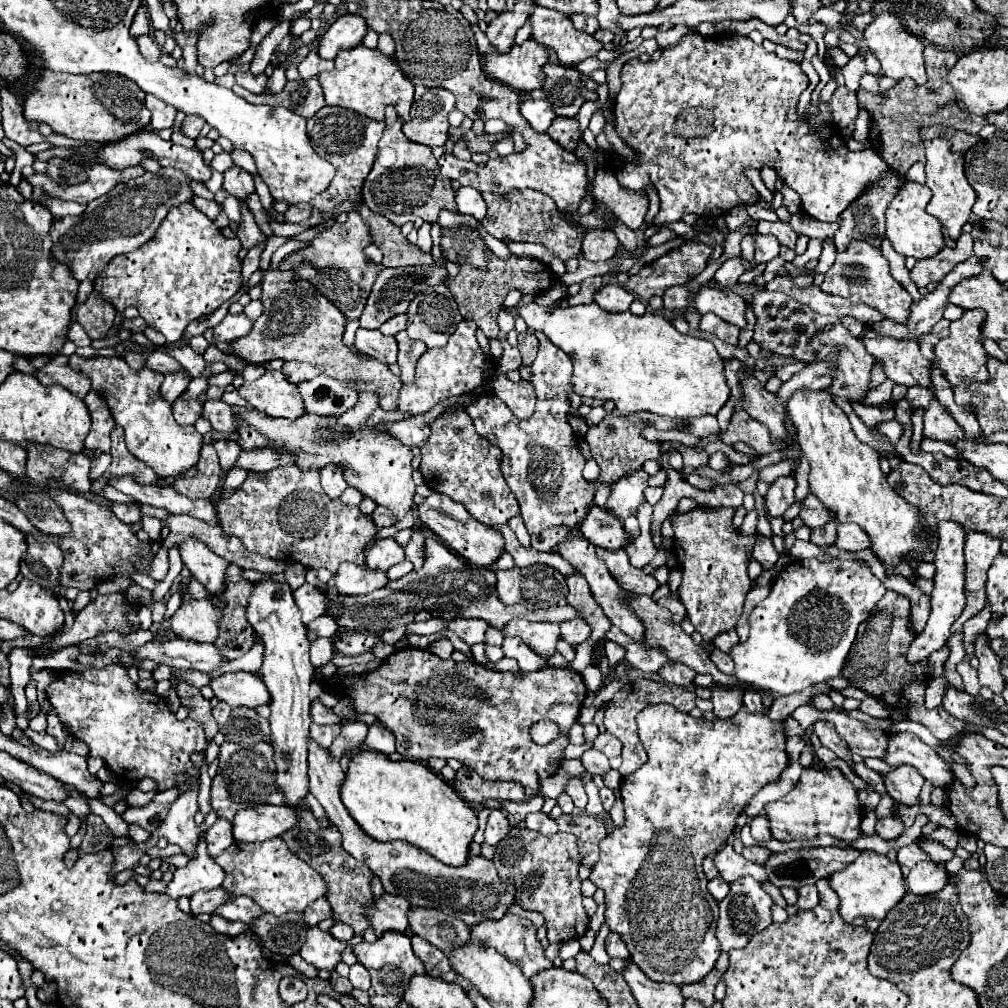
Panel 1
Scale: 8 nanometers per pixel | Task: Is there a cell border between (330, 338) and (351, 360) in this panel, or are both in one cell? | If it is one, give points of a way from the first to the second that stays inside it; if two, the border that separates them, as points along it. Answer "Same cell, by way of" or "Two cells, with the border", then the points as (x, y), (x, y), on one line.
Same cell, by way of (338, 352)

